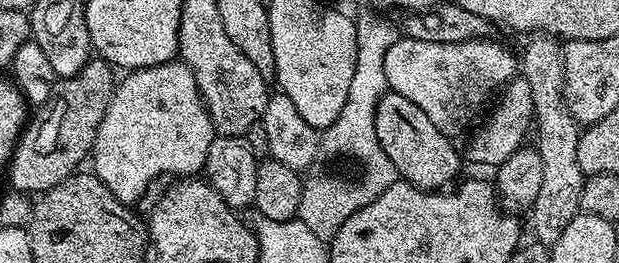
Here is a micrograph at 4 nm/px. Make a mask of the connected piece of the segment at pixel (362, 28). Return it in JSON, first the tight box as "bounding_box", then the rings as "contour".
{"bounding_box":[300,19,397,219],"contour":[[[359,19],[357,23],[357,65],[353,69],[353,81],[349,81],[349,95],[345,97],[345,107],[333,121],[333,125],[325,128],[321,135],[321,147],[331,155],[344,155],[347,159],[359,162],[359,179],[334,179],[331,175],[319,175],[316,179],[308,178],[301,193],[300,212],[308,211],[319,219],[327,219],[330,215],[346,216],[348,213],[369,205],[389,185],[397,181],[393,161],[385,157],[385,149],[377,141],[375,128],[375,110],[379,98],[388,90],[385,81],[385,53],[389,45],[397,41],[397,34],[383,19]]]}

